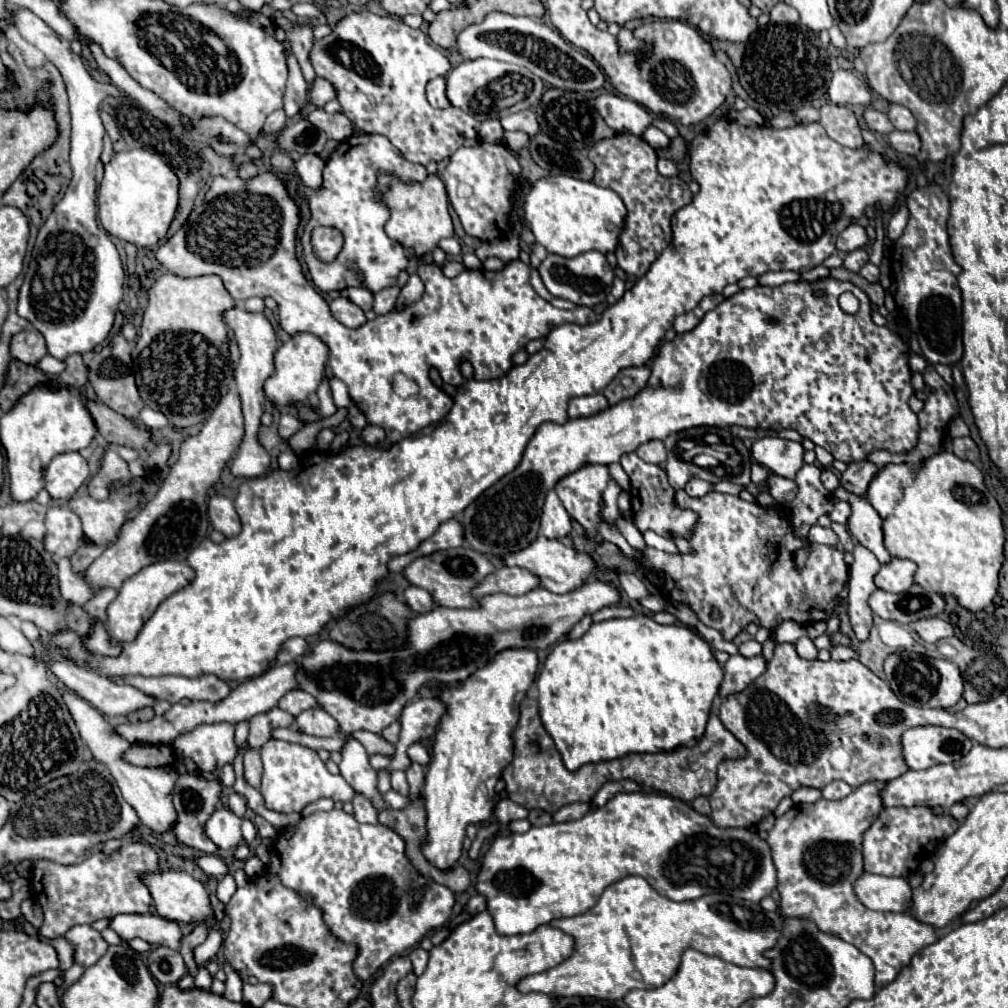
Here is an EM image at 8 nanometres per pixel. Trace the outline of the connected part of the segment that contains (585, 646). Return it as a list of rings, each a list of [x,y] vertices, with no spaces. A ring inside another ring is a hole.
[[[634,615],[630,619],[610,619],[610,621],[602,621],[602,623],[592,623],[592,627],[580,639],[566,639],[550,651],[550,655],[546,657],[544,667],[538,675],[538,681],[536,681],[540,717],[542,717],[546,731],[554,739],[556,749],[560,751],[562,761],[568,771],[576,771],[586,763],[610,761],[610,759],[618,759],[618,757],[624,757],[630,753],[662,753],[662,751],[672,751],[678,747],[694,747],[706,731],[710,707],[714,703],[714,697],[718,695],[722,677],[724,677],[722,667],[714,659],[710,645],[690,627],[686,627],[686,625],[660,625],[646,615]]]

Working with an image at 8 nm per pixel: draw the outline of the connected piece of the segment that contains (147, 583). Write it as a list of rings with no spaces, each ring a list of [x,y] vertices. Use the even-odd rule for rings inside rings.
[[[160,561],[144,567],[134,577],[126,579],[118,591],[118,597],[108,605],[108,635],[112,643],[130,643],[140,633],[142,625],[154,615],[156,607],[172,593],[180,591],[194,579],[192,567],[182,561]]]

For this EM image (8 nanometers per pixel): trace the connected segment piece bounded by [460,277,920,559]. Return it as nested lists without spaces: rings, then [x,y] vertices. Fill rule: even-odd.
[[[826,277],[826,279],[818,279],[818,281],[796,281],[796,283],[784,283],[780,287],[762,287],[762,285],[756,285],[752,289],[742,289],[740,293],[736,293],[734,297],[726,299],[724,303],[720,303],[716,309],[708,311],[704,315],[704,319],[700,321],[700,325],[690,331],[690,333],[684,333],[680,335],[680,341],[678,337],[674,341],[666,341],[658,353],[656,353],[656,359],[654,359],[654,365],[652,365],[652,373],[658,375],[658,373],[672,373],[672,387],[656,387],[652,389],[650,385],[646,389],[642,389],[634,399],[626,399],[626,401],[620,401],[618,405],[614,407],[608,407],[606,411],[602,413],[596,413],[592,417],[578,417],[578,419],[568,419],[566,423],[558,425],[558,423],[542,423],[534,437],[528,441],[528,447],[524,449],[524,455],[522,455],[522,461],[520,465],[504,475],[500,481],[496,481],[490,489],[486,489],[474,503],[470,503],[462,515],[460,515],[460,523],[464,527],[464,545],[472,547],[474,551],[482,553],[482,555],[490,555],[490,557],[498,557],[502,559],[504,555],[510,555],[512,551],[522,551],[524,547],[528,547],[530,543],[534,543],[534,539],[538,537],[538,529],[540,529],[540,519],[538,519],[538,513],[544,505],[544,495],[554,489],[554,485],[564,479],[566,475],[570,475],[572,471],[578,471],[580,467],[584,465],[610,465],[610,463],[616,463],[620,461],[620,457],[624,453],[630,453],[630,451],[636,451],[642,443],[648,443],[652,439],[660,439],[664,441],[668,435],[672,433],[678,433],[678,431],[684,431],[684,429],[690,429],[690,427],[732,427],[732,425],[742,425],[742,427],[748,427],[748,429],[774,429],[774,431],[780,431],[780,429],[796,429],[802,437],[810,439],[814,445],[820,445],[824,447],[826,451],[830,451],[834,455],[834,459],[840,459],[844,463],[852,463],[852,461],[862,461],[866,459],[872,451],[890,451],[890,453],[904,453],[904,451],[912,451],[912,447],[916,447],[916,439],[918,439],[918,433],[920,433],[920,427],[918,427],[918,417],[916,413],[908,407],[908,399],[910,395],[914,393],[912,391],[912,385],[910,385],[910,377],[912,377],[912,371],[908,367],[908,345],[900,339],[900,335],[892,333],[888,327],[880,327],[876,325],[872,319],[870,319],[870,299],[868,295],[864,295],[864,291],[860,291],[856,285],[852,283],[844,283],[844,281],[836,281],[832,277]],[[814,289],[824,289],[826,291],[826,297],[814,297],[812,291]],[[842,293],[854,293],[860,301],[860,311],[856,315],[848,315],[840,309],[838,305],[838,297]],[[766,317],[774,317],[778,323],[770,323]]]

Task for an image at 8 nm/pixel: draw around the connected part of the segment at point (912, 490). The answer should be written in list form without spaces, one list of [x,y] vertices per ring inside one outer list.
[[[940,451],[938,455],[924,461],[916,471],[916,465],[886,465],[868,487],[868,501],[882,517],[884,545],[892,557],[910,559],[918,565],[914,581],[928,591],[940,595],[952,595],[956,603],[970,611],[978,613],[994,603],[998,595],[998,575],[1004,563],[1004,527],[1000,519],[1000,505],[984,483],[982,471],[966,461],[956,457],[952,451]]]

